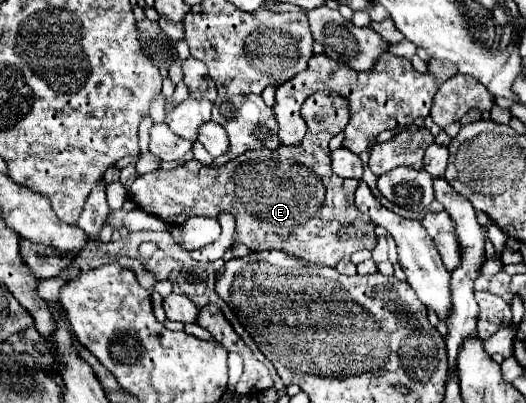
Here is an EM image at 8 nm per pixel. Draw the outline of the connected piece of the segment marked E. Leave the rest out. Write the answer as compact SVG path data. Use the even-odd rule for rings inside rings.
M322 89L316 91L316 95L306 97L302 105L302 116L306 121L307 131L302 139L294 147L294 159L288 155L286 147L282 145L276 151L252 151L252 155L240 155L238 159L222 165L222 167L206 167L198 161L188 161L176 169L164 171L152 171L148 175L138 175L130 189L128 197L140 205L150 215L158 215L162 221L170 223L170 219L180 225L186 219L194 215L204 215L204 217L216 217L220 211L228 211L236 215L236 235L234 241L244 243L250 251L262 251L262 249L280 249L284 253L296 255L304 261L318 263L318 265L328 265L336 267L340 259L348 259L356 249L374 249L376 247L376 233L374 233L374 223L370 221L368 215L360 213L354 205L354 191L358 187L358 181L354 179L342 179L338 175L332 175L328 171L328 139L332 139L338 131L346 127L350 121L350 111L348 111L348 101L332 89ZM298 167L298 179L294 183L282 181L284 173L296 173Z

